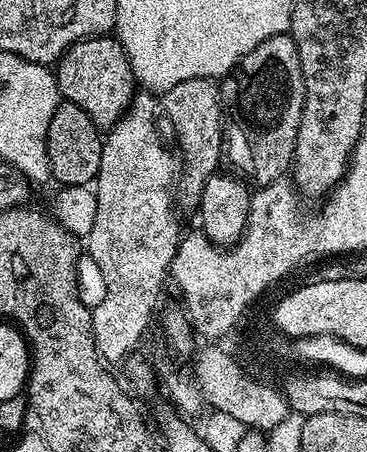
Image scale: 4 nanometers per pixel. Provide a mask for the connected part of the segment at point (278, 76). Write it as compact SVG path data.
M288 34L272 36L246 54L237 67L219 84L223 124L227 129L227 160L246 181L260 186L282 179L293 167L295 142L305 101L305 83L299 62L299 50Z

